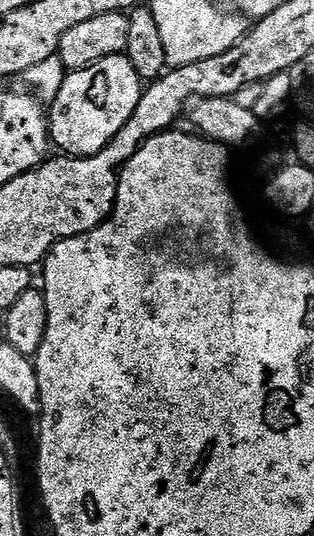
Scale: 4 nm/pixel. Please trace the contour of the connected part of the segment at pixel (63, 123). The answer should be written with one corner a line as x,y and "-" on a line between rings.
126,54
93,62
87,68
68,71
61,90
49,104
49,135
52,145
68,156
92,156
115,137
117,130
129,122
141,98
144,81
139,79
133,62

